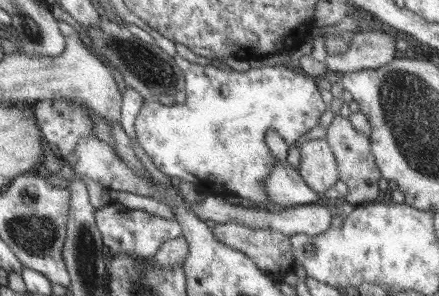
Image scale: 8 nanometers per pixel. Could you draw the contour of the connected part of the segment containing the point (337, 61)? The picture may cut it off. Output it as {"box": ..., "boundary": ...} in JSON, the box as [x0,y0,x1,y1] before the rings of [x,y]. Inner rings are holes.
{"box":[325,31,399,73],"boundary":[[[361,31],[351,39],[347,51],[325,59],[327,73],[355,73],[379,69],[399,57],[399,53],[395,51],[395,41],[395,37],[383,31]]]}

